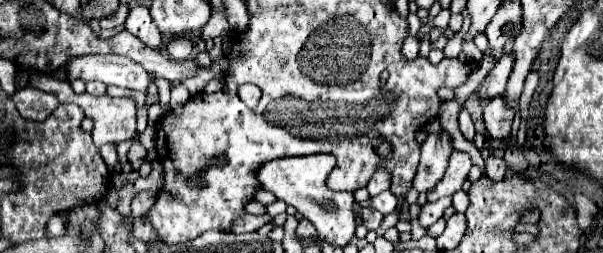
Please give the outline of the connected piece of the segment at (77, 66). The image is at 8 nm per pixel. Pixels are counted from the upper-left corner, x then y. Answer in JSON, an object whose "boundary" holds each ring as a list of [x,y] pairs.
{"boundary":[[[120,55],[72,57],[72,61],[68,61],[64,67],[68,69],[66,75],[68,83],[72,83],[74,79],[104,81],[106,85],[118,85],[148,93],[148,79],[144,67],[128,57]]]}

